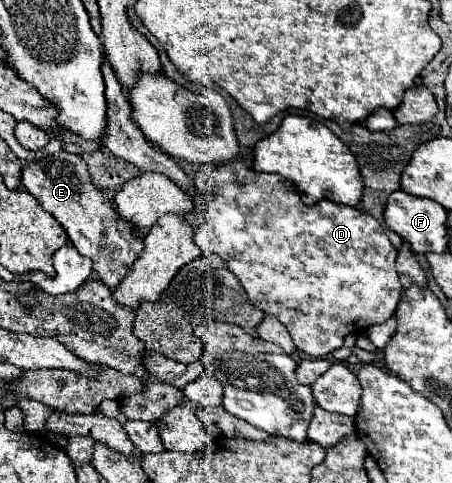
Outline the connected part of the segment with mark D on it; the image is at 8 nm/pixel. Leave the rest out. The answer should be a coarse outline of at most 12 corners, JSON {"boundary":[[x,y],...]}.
{"boundary":[[240,161],[196,229],[322,359],[392,317],[398,251],[358,207]]}

